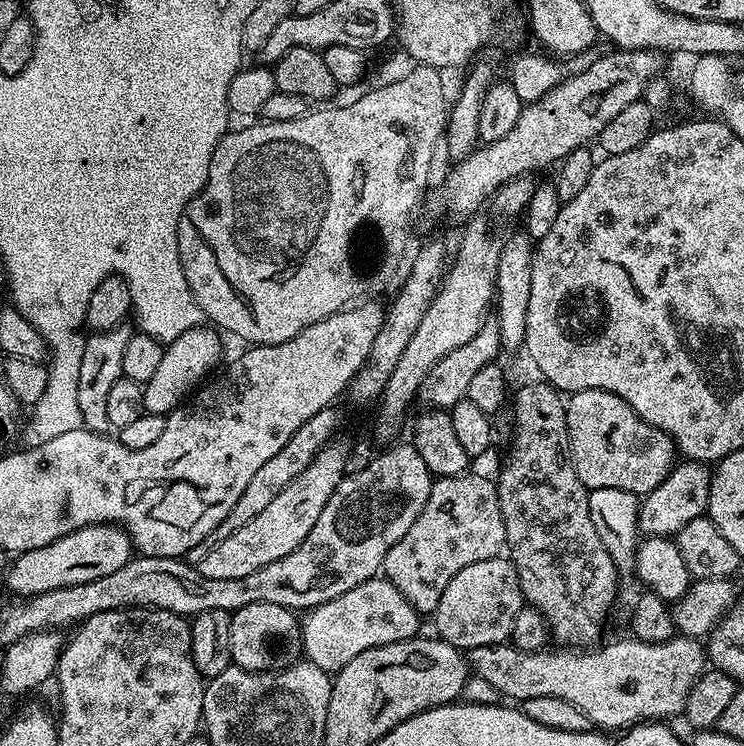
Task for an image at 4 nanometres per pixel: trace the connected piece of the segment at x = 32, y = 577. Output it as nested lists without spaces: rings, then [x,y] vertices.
[[[91,524],[46,546],[38,546],[38,550],[19,553],[6,573],[6,588],[17,596],[37,596],[82,582],[94,582],[94,578],[106,578],[106,574],[114,574],[114,570],[126,566],[133,555],[132,539],[123,528],[115,524]]]

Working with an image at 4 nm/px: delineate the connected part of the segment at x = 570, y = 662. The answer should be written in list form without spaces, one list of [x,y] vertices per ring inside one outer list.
[[[679,634],[672,637],[666,642],[658,642],[651,644],[650,642],[642,642],[635,638],[627,638],[628,640],[616,640],[613,644],[608,644],[605,648],[601,646],[593,647],[591,650],[573,650],[567,646],[561,647],[560,652],[548,652],[549,650],[541,650],[539,652],[527,652],[526,650],[518,650],[510,642],[503,644],[491,644],[490,646],[478,646],[477,648],[469,648],[466,652],[466,659],[471,675],[490,682],[490,686],[494,686],[494,690],[500,692],[501,697],[510,699],[512,702],[520,702],[516,700],[565,700],[572,708],[577,708],[586,719],[589,725],[595,726],[600,730],[608,730],[604,728],[620,728],[619,730],[627,730],[635,724],[643,724],[645,721],[667,721],[667,716],[680,716],[684,711],[684,704],[688,700],[690,690],[700,681],[701,676],[706,671],[706,648],[699,639],[690,636],[681,636]]]

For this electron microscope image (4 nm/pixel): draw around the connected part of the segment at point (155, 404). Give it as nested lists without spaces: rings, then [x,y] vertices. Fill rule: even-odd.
[[[201,326],[186,330],[186,334],[178,334],[178,338],[167,341],[162,354],[162,363],[159,364],[158,370],[144,384],[145,412],[167,414],[173,408],[179,408],[185,403],[189,393],[209,375],[207,372],[219,362],[219,335],[221,336],[221,333],[215,327]]]

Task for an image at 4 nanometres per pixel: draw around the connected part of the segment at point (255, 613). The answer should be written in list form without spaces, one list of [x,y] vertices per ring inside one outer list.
[[[254,602],[231,613],[230,654],[232,664],[247,672],[278,672],[302,656],[298,635],[298,616],[293,609],[274,606],[274,602]]]

